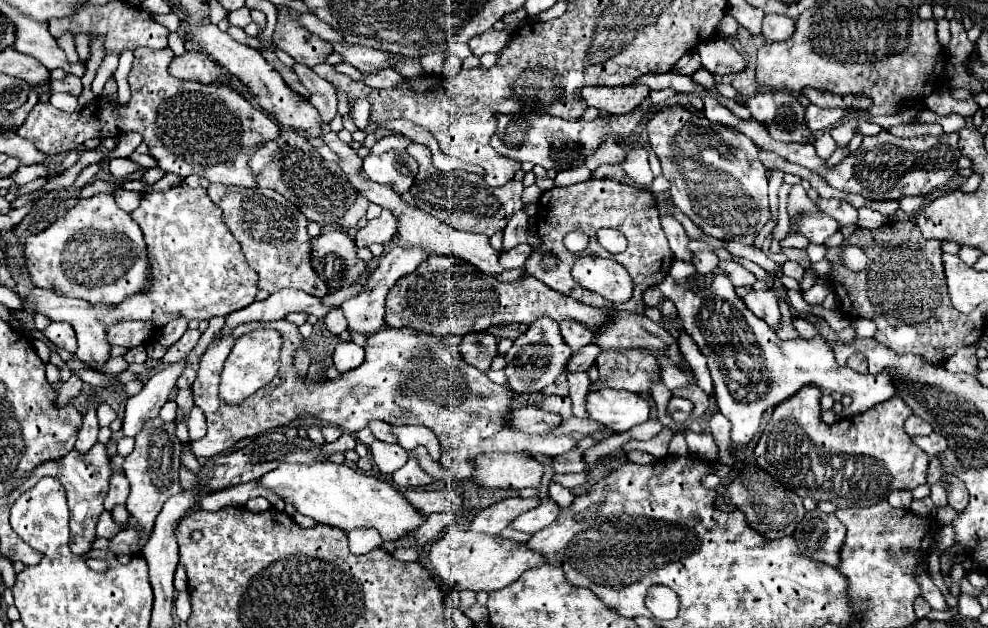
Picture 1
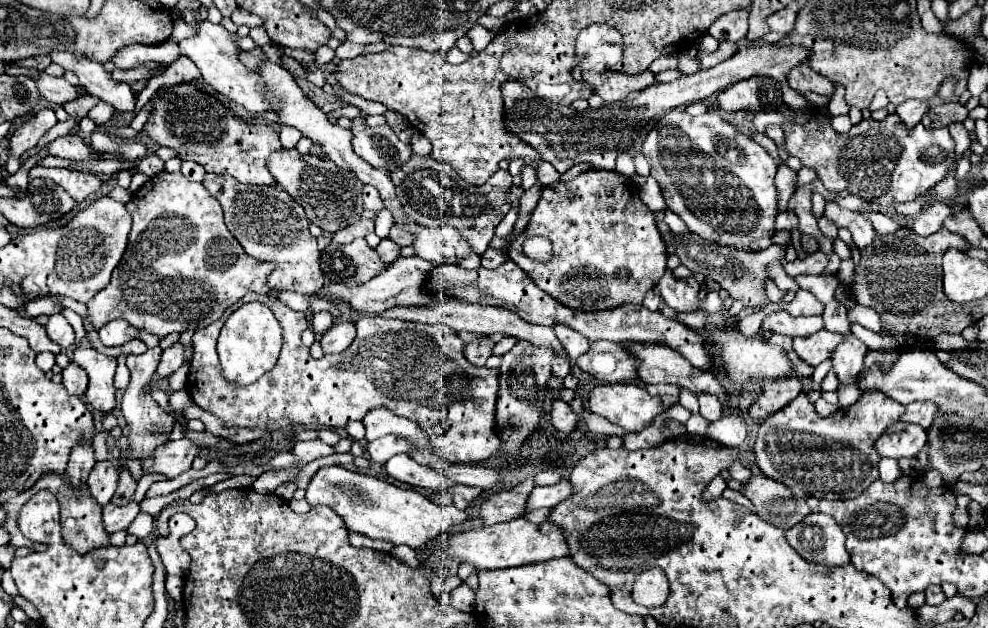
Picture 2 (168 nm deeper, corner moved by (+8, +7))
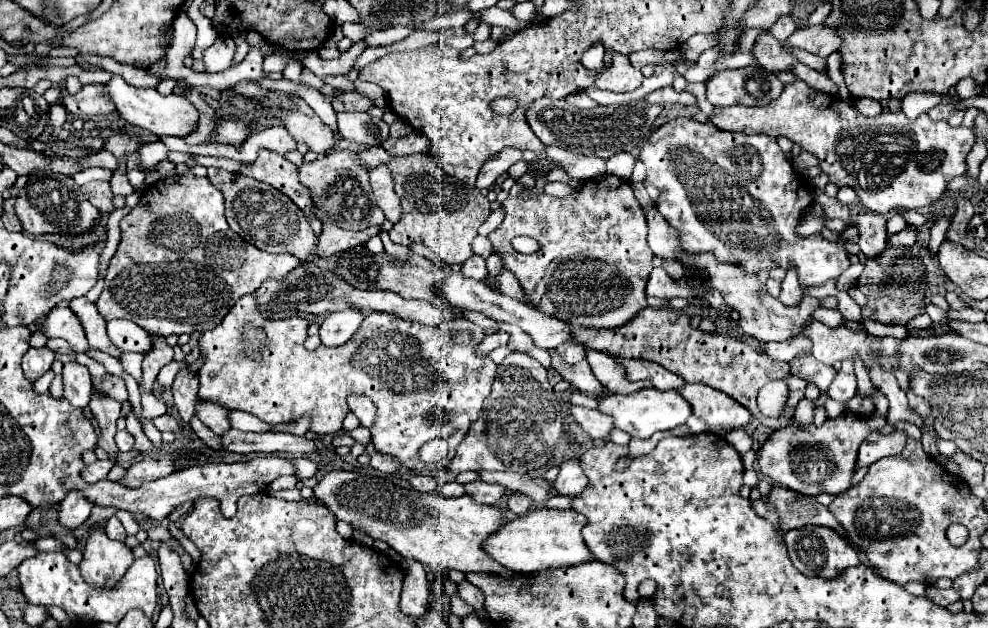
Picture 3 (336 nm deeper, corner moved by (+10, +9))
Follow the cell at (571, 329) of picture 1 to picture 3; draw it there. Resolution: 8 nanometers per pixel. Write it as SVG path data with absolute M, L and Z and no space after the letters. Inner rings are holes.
M563 343L559 349L561 357L567 361L567 363L579 363L581 359L585 359L585 351L581 345L571 345L571 343Z

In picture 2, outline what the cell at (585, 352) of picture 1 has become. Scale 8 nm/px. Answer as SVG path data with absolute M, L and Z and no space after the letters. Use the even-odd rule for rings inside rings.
M613 341L591 343L589 351L583 357L573 359L573 363L585 373L597 375L597 379L603 383L629 383L637 377L635 359Z

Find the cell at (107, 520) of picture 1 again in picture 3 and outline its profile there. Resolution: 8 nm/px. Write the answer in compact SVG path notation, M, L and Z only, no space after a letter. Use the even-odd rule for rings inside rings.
M111 517L107 521L105 533L107 533L109 539L117 539L117 541L125 541L127 539L127 533L125 533L125 529L123 529L123 525L121 525L121 521L117 517Z

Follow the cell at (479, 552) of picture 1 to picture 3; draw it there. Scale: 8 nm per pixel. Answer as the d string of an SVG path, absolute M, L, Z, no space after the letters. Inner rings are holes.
M547 507L535 509L523 517L505 523L505 527L497 531L497 535L491 535L485 541L485 551L489 551L489 555L503 567L511 567L513 571L521 573L543 573L549 569L587 563L593 561L593 555L581 535L581 529L585 525L587 519L577 511L559 511Z

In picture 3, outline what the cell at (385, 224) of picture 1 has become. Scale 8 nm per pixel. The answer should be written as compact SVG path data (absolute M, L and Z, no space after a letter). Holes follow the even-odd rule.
M323 223L323 233L319 235L315 253L319 257L333 257L333 255L339 255L347 249L353 249L353 247L365 243L367 239L375 237L377 233L379 233L377 227L371 227L369 231L345 231L331 223Z

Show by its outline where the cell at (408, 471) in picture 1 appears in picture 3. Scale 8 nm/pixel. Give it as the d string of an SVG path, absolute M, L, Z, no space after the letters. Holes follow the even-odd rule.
M413 475L413 477L409 479L409 483L411 483L417 491L421 491L421 493L435 493L437 487L439 487L433 475Z

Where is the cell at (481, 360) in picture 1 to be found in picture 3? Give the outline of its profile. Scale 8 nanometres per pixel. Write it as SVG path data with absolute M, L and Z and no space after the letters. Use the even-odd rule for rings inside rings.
M495 331L495 333L491 333L491 335L487 335L487 337L483 339L483 343L477 347L477 353L479 353L479 355L489 355L493 349L497 349L497 347L501 347L501 345L507 345L507 341L509 341L509 333Z

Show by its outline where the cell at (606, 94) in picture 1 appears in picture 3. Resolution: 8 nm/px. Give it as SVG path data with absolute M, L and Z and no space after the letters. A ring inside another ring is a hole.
M611 53L611 65L595 77L595 87L613 91L613 93L627 93L635 91L643 83L643 73L631 65L625 55Z

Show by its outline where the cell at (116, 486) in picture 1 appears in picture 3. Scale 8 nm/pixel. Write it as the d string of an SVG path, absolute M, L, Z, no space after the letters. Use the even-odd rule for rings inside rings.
M97 459L95 463L91 463L91 465L85 465L85 467L83 467L81 477L83 477L83 481L87 481L87 483L95 483L95 481L105 479L111 467L113 467L113 463L111 463L109 459L103 459L103 461L99 461L99 459Z

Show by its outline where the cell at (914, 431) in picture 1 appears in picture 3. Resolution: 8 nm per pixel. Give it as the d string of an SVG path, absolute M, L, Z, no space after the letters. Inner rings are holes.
M907 391L907 399L909 399L911 409L917 411L917 413L925 419L925 423L933 423L933 417L931 417L931 405L929 405L923 397L915 395L913 391Z

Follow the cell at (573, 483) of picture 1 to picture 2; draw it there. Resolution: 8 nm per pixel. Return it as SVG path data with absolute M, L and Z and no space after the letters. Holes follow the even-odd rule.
M527 477L525 481L521 481L519 485L493 493L489 495L479 511L479 517L485 525L493 525L493 523L501 523L501 521L511 521L523 515L523 505L527 495L531 493L531 489L535 487L535 479Z

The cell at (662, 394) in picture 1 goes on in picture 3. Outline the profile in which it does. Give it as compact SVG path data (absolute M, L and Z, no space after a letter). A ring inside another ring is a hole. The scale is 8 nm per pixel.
M687 383L679 391L693 407L693 413L705 419L711 433L719 429L739 429L751 421L751 413L741 407L729 395L721 395L721 391L713 391L701 383Z

